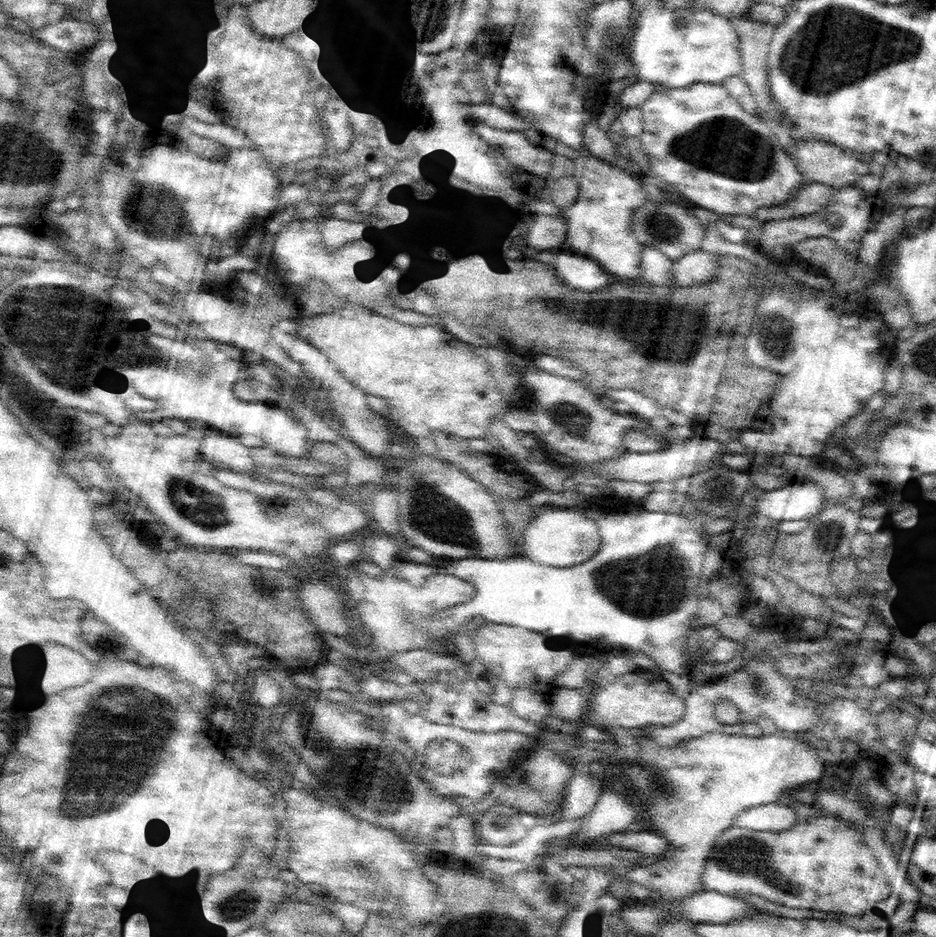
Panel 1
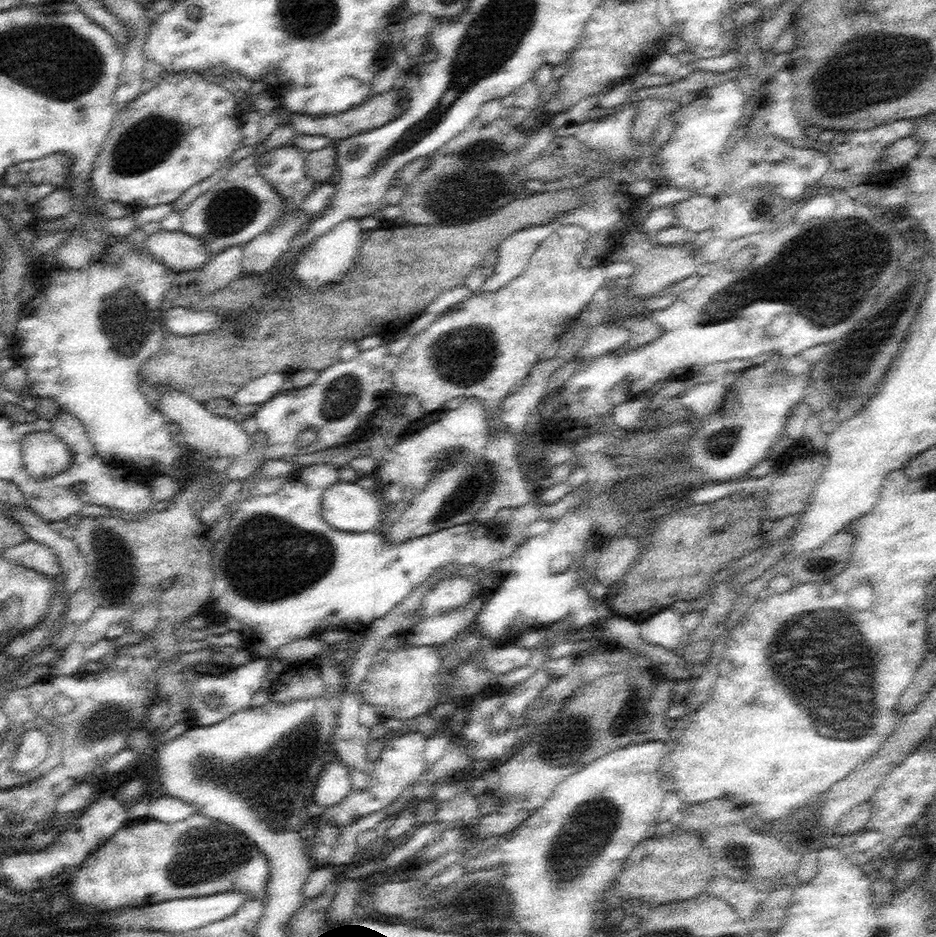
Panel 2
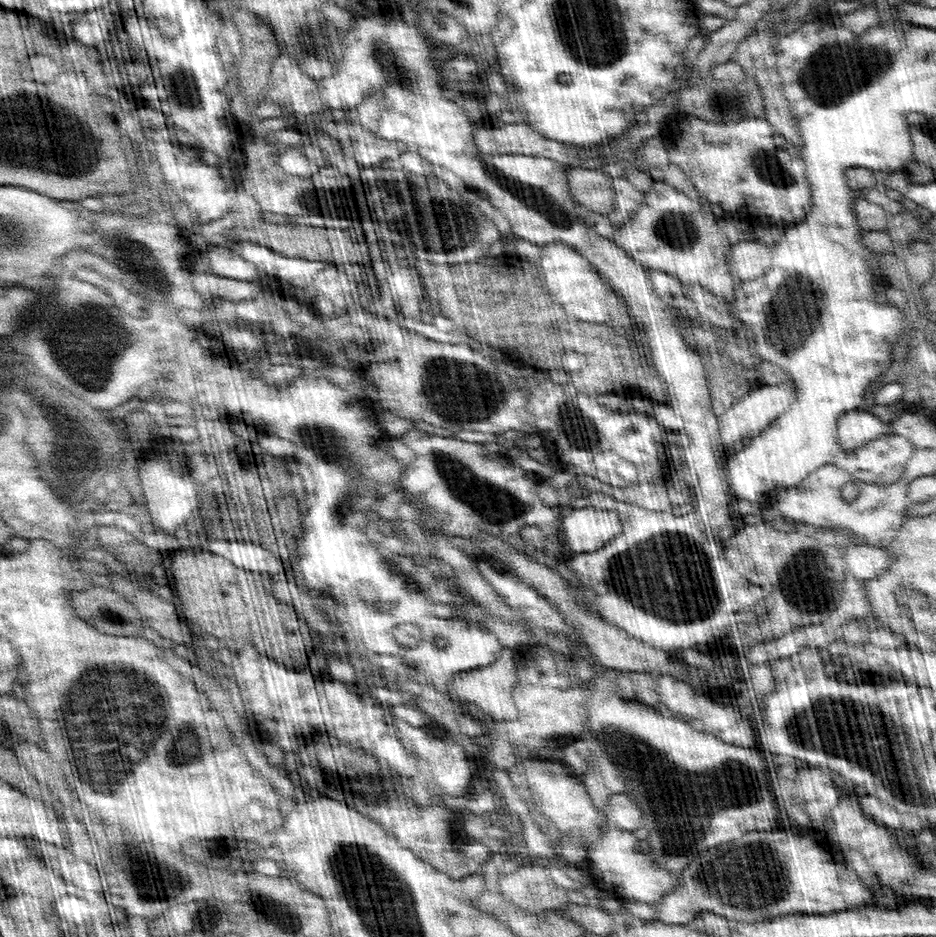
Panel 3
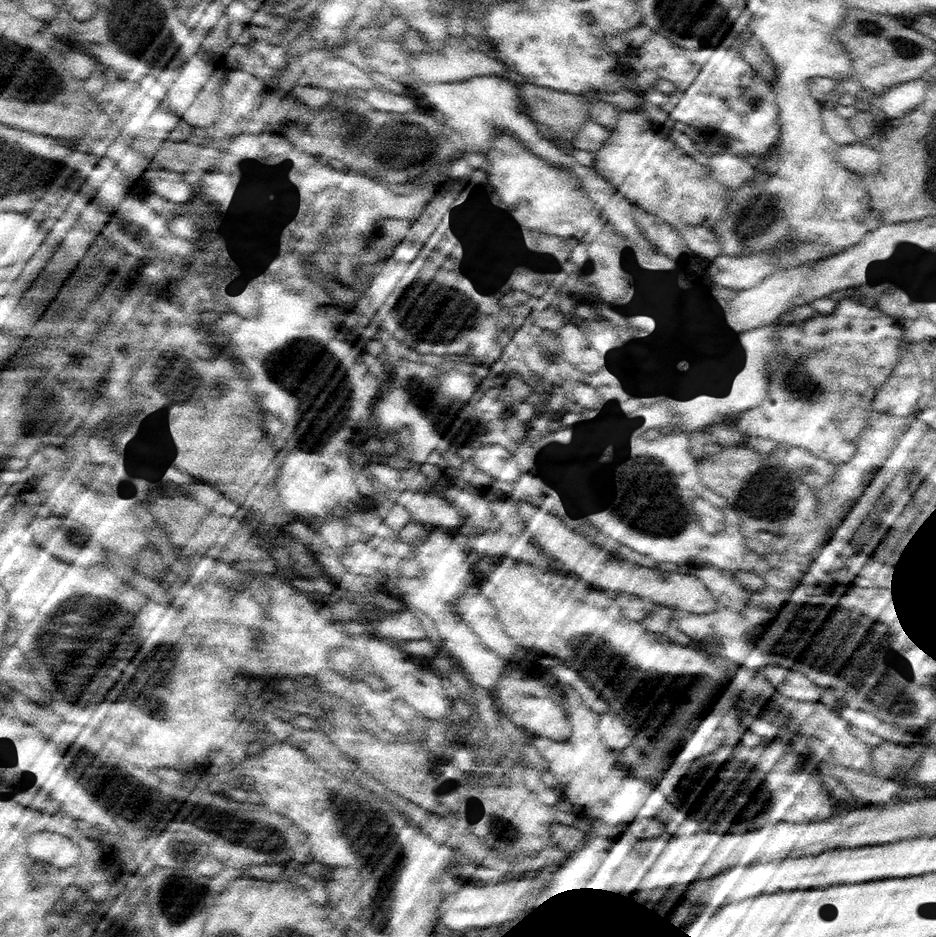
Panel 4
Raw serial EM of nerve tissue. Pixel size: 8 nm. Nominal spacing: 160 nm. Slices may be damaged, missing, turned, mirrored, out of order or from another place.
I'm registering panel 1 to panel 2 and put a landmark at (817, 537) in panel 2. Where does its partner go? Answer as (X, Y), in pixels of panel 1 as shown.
(109, 604)

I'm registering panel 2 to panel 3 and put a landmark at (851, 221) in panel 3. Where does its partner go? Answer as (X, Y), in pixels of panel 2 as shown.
(58, 211)

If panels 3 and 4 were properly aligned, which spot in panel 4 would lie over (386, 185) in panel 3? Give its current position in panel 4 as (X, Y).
(348, 112)

